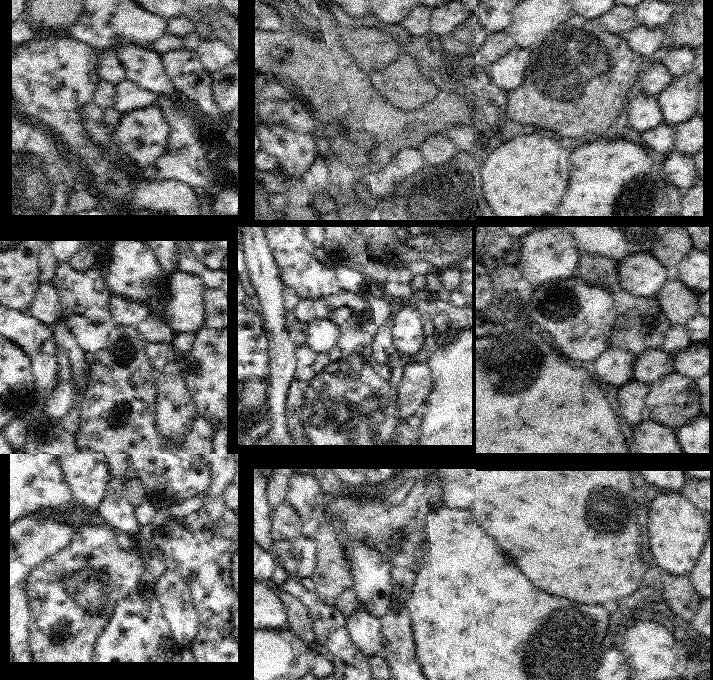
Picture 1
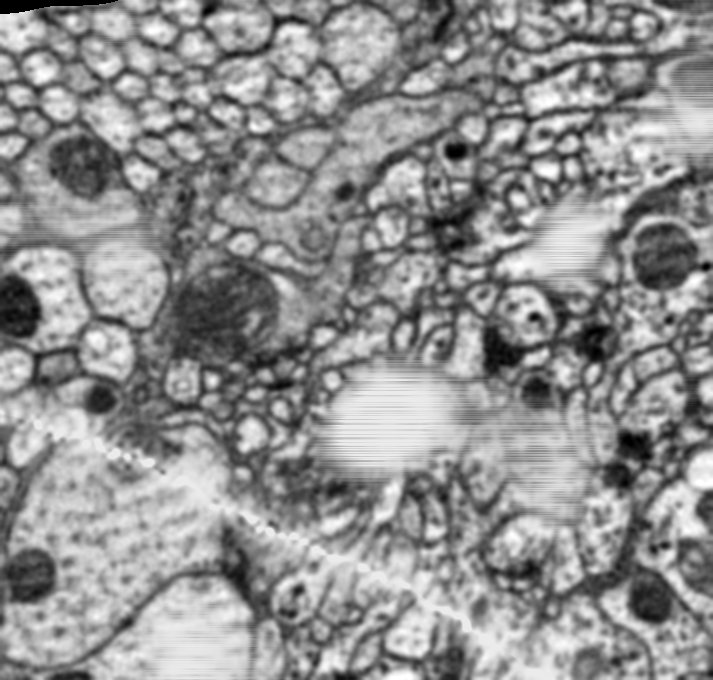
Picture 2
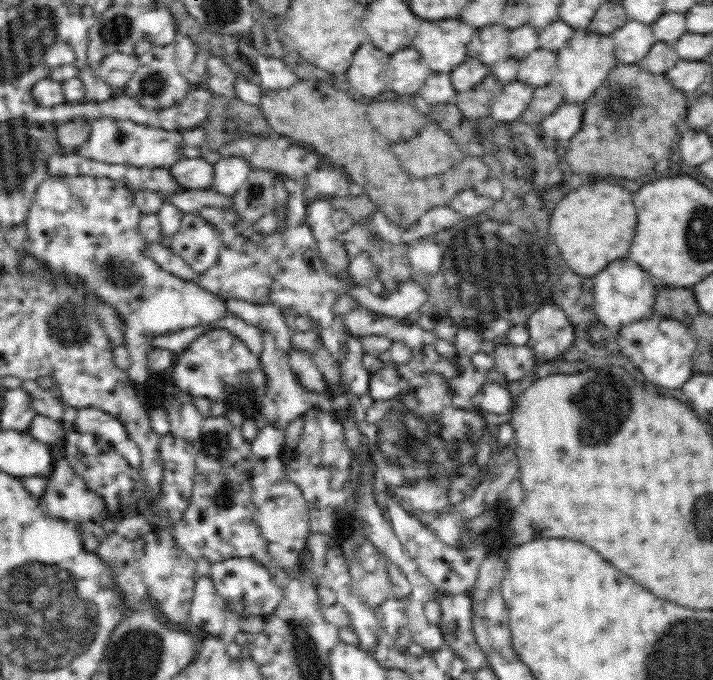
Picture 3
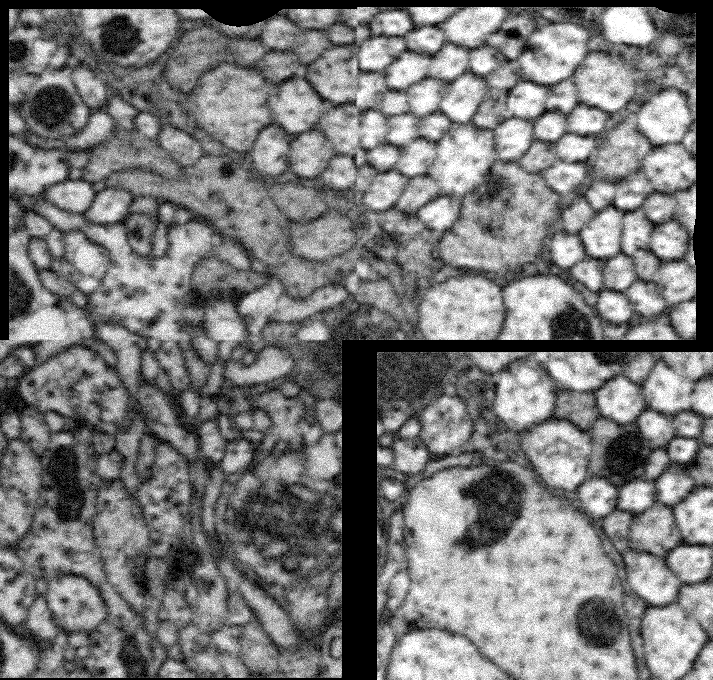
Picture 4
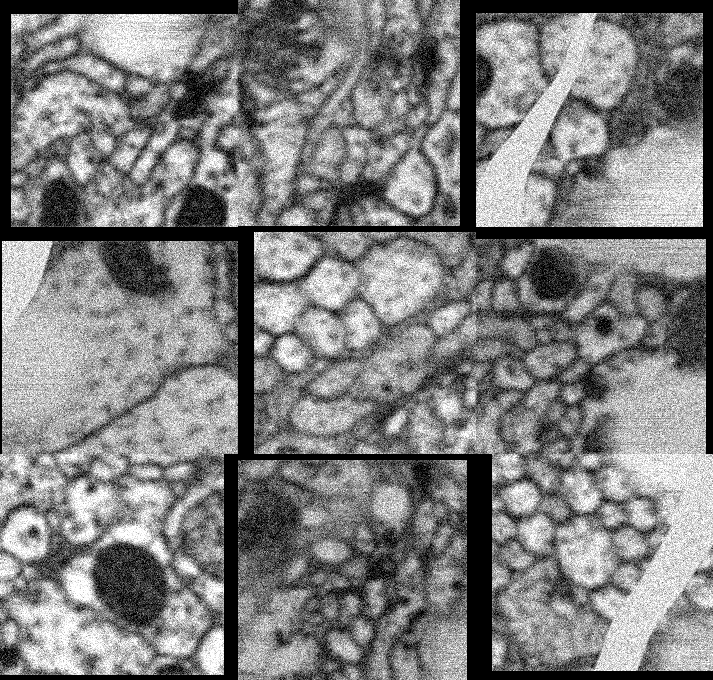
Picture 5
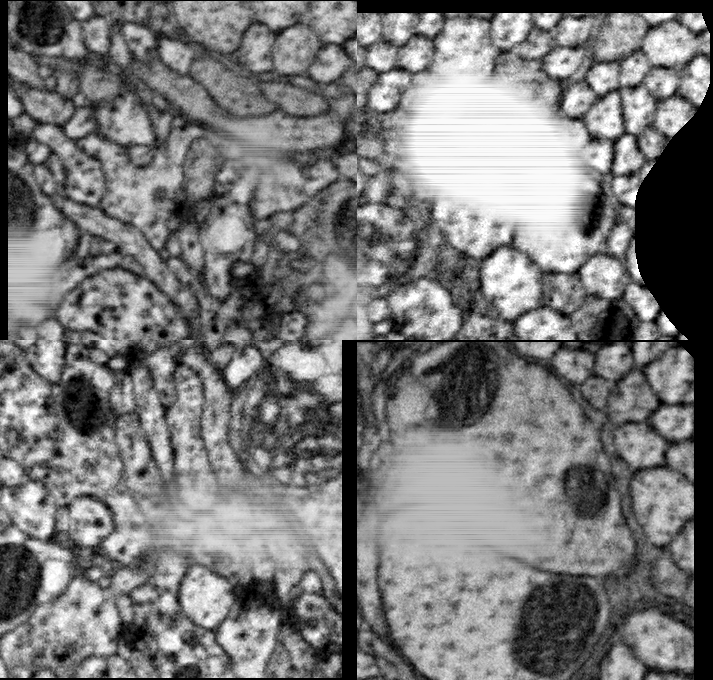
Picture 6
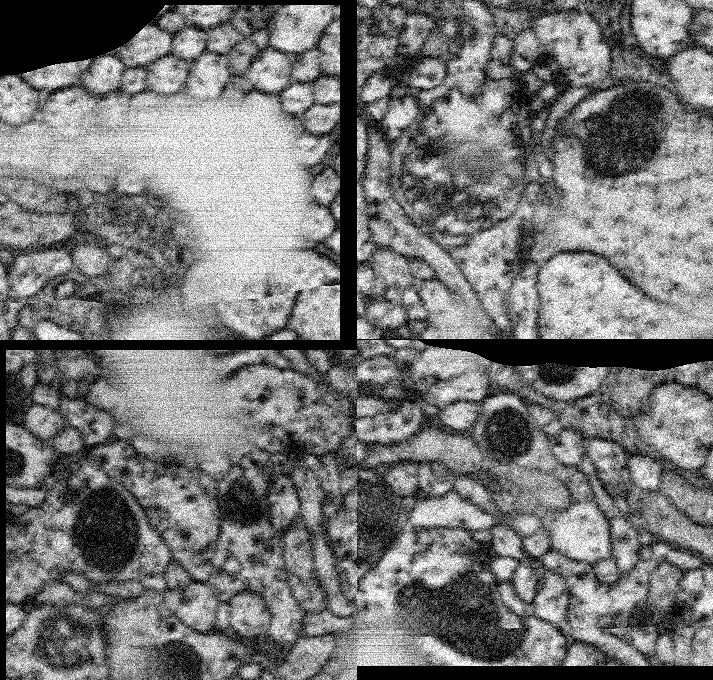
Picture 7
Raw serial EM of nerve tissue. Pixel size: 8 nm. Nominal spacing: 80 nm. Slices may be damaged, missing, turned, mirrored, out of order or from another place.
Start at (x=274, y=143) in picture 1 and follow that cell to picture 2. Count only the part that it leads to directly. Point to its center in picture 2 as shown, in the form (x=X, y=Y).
(x=392, y=224)

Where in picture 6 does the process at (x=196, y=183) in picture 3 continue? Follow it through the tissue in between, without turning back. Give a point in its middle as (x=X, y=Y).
(x=46, y=107)

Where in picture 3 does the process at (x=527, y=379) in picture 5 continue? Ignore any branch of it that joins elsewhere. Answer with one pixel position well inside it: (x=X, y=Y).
(x=229, y=173)

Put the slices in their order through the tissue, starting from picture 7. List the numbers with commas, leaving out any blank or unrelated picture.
7, 6, 5, 4, 3, 2, 1

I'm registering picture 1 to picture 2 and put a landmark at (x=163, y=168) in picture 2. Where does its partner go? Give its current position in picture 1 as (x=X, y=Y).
(x=488, y=64)

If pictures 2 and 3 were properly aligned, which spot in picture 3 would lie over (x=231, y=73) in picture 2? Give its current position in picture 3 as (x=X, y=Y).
(x=457, y=37)

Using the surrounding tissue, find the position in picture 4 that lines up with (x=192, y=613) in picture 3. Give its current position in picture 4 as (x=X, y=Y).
(x=28, y=627)

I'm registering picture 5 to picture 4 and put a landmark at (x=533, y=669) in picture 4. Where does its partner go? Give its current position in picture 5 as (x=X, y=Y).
(x=91, y=413)

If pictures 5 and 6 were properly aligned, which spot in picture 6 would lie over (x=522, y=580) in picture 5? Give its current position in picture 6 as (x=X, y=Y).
(x=532, y=70)

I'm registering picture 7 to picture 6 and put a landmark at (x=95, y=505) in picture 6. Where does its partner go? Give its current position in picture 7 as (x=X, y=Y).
(x=259, y=603)

